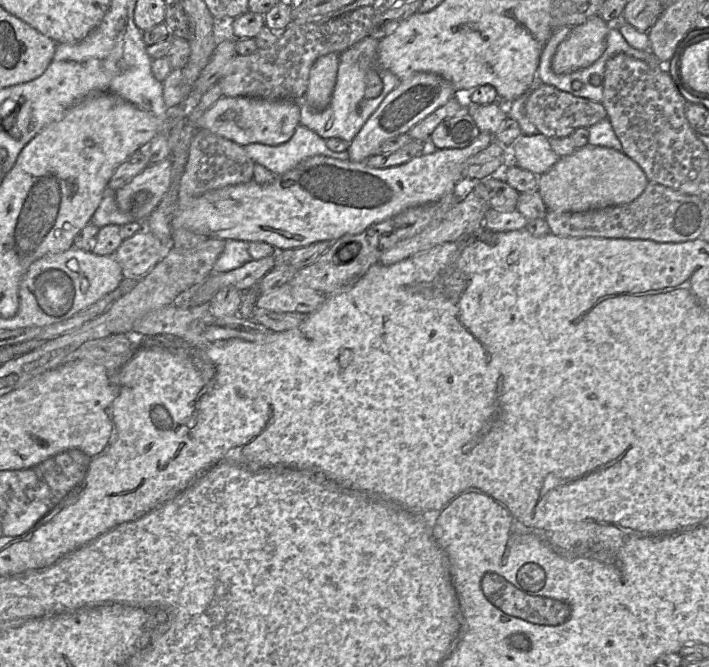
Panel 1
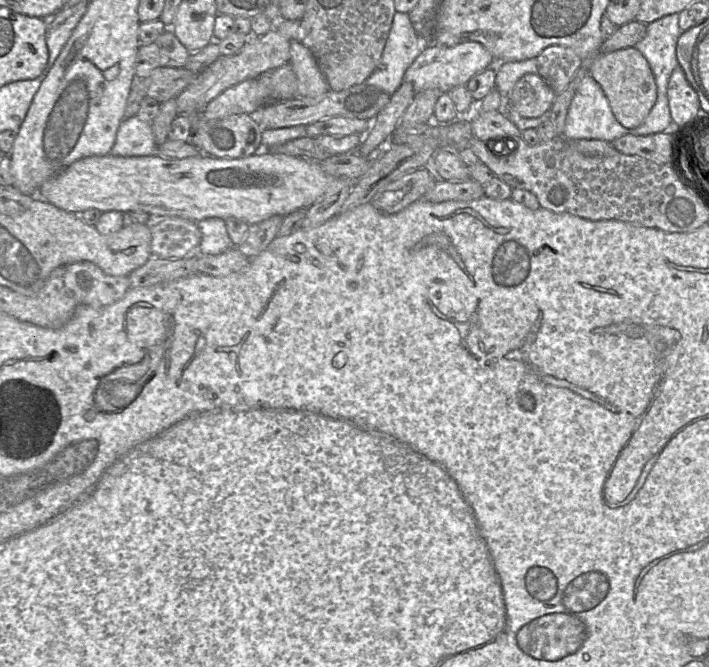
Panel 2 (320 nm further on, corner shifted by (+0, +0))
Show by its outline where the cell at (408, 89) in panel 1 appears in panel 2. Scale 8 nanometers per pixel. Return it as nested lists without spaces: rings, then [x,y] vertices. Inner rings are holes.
[[[468,41],[453,47],[430,44],[406,70],[403,81],[412,83],[415,93],[426,89],[448,93],[456,86],[466,85],[479,72],[497,64],[493,55],[478,42]]]

